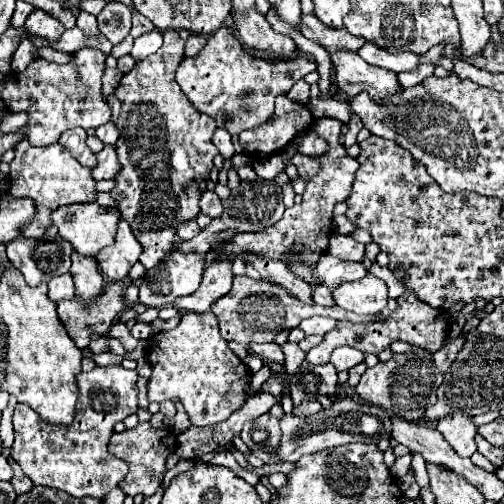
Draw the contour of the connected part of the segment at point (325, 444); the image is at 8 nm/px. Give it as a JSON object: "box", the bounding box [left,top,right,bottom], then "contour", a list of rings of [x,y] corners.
{"box":[276,399,380,461],"contour":[[[338,399],[338,401],[334,401],[334,405],[330,409],[322,409],[320,413],[316,413],[312,417],[284,415],[280,421],[282,443],[276,449],[276,455],[280,455],[284,461],[298,461],[302,455],[310,455],[310,453],[316,453],[322,449],[330,449],[330,447],[338,447],[338,445],[346,445],[346,443],[354,443],[354,441],[376,443],[376,437],[358,433],[358,429],[360,429],[360,417],[358,415],[362,415],[362,413],[378,417],[380,409],[366,405],[366,403],[358,405],[352,399]]]}

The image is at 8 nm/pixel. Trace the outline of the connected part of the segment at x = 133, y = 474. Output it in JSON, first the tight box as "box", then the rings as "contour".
{"box":[108,421,176,497],"contour":[[[148,421],[146,423],[138,423],[134,429],[126,429],[122,433],[114,433],[108,449],[112,455],[120,457],[122,461],[128,463],[128,475],[120,481],[120,489],[130,495],[144,495],[150,497],[158,491],[164,473],[166,473],[166,459],[174,453],[174,445],[176,445],[176,435],[172,429],[156,429],[152,427]]]}

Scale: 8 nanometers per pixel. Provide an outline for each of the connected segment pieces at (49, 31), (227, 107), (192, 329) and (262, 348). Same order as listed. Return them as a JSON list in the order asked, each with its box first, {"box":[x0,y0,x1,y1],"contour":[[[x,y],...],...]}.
[{"box":[26,9,64,41],"contour":[[[42,9],[30,13],[30,17],[26,19],[26,29],[28,33],[32,33],[32,37],[44,37],[46,41],[58,41],[60,33],[64,33],[64,25]]]},{"box":[176,27,316,137],"contour":[[[220,27],[208,37],[206,47],[198,57],[186,57],[176,69],[176,81],[198,113],[210,115],[218,127],[224,127],[232,137],[242,131],[266,123],[274,113],[274,97],[290,91],[290,79],[296,79],[296,69],[316,65],[312,57],[300,55],[284,61],[266,61],[244,51],[230,29]]]},{"box":[146,311,256,427],"contour":[[[212,311],[184,313],[178,327],[152,335],[146,341],[146,359],[150,359],[152,365],[148,401],[180,399],[192,425],[198,427],[226,421],[248,397],[256,395],[250,393],[252,373],[232,353],[228,341],[220,337],[218,321]]]},{"box":[250,343,284,363],"contour":[[[256,343],[256,345],[250,345],[250,353],[258,355],[262,361],[276,361],[276,363],[282,363],[284,361],[284,353],[282,353],[282,347],[278,343]]]}]

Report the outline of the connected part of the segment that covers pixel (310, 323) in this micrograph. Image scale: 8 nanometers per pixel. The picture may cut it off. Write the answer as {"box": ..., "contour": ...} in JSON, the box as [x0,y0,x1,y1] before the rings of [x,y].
{"box":[298,317,338,335],"contour":[[[310,317],[310,319],[304,319],[298,327],[304,331],[304,335],[324,335],[330,329],[334,329],[336,325],[338,325],[338,321],[330,319],[330,317]]]}

